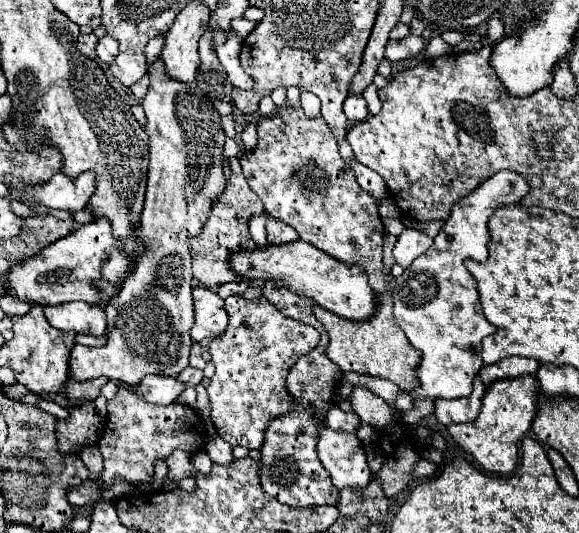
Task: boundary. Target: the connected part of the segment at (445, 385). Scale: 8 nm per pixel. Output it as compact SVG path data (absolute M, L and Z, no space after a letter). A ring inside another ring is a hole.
M512 170L496 172L472 194L454 204L450 218L434 238L434 246L394 280L394 318L410 344L422 350L422 360L416 368L418 386L406 390L412 400L470 396L472 382L482 368L482 340L496 332L496 328L482 314L476 280L466 270L464 258L478 262L488 258L488 218L498 206L520 202L528 190L526 176Z

